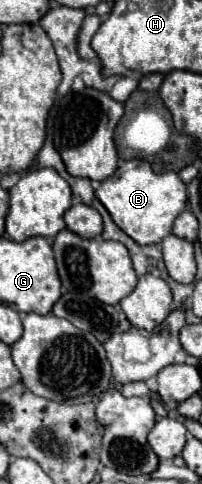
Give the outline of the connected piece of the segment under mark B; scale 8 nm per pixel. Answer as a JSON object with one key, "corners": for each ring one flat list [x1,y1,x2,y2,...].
{"corners":[[144,159,124,161,112,177,102,181,96,197,108,209,112,221,138,245,160,243,172,231,174,219,186,209,186,185,174,171,154,173]]}

